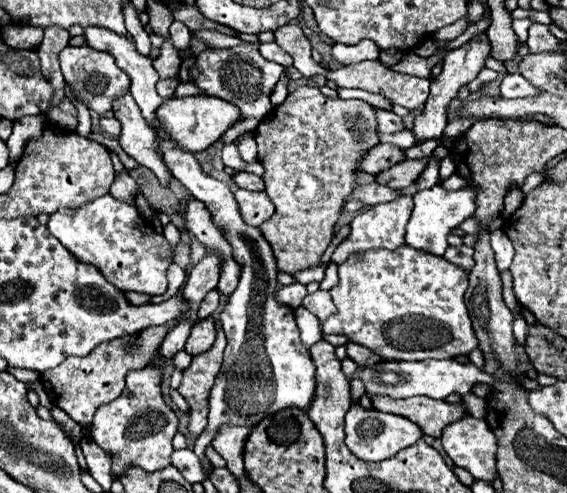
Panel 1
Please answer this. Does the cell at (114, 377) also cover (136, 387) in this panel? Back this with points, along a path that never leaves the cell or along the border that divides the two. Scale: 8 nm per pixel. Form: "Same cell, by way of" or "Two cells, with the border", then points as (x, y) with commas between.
Two cells, with the border (89, 426), (92, 424), (95, 412), (99, 406), (108, 404), (121, 395), (121, 392), (125, 389), (126, 375), (129, 372), (148, 366)

